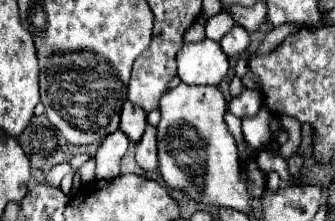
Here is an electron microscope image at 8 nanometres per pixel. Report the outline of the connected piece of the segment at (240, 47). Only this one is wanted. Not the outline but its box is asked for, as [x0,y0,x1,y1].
[221,26,249,56]

